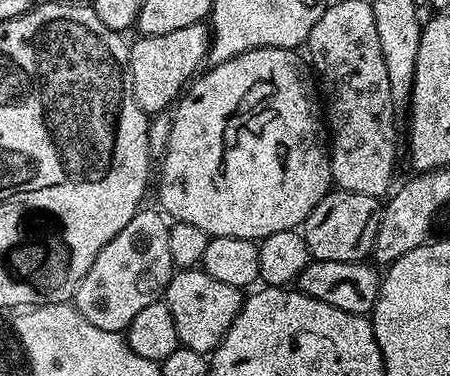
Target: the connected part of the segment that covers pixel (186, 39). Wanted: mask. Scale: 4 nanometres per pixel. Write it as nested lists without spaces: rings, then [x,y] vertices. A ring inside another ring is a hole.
[[[200,23],[180,27],[178,31],[168,31],[165,35],[139,35],[136,38],[129,45],[129,75],[133,99],[137,99],[137,107],[141,107],[144,113],[159,115],[172,108],[173,102],[184,92],[188,82],[200,72],[199,64],[208,60],[211,52],[211,29]]]

